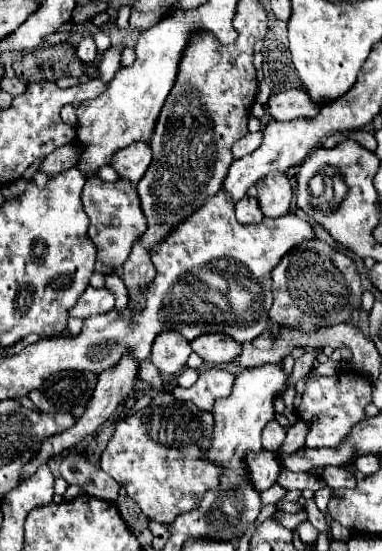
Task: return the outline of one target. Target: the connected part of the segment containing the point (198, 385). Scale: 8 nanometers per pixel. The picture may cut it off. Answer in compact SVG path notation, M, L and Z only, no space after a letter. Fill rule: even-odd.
M204 369L200 371L198 381L190 389L174 387L172 395L180 401L192 401L202 411L212 411L214 401L228 397L234 385L234 375L226 369Z

